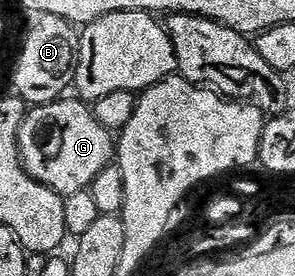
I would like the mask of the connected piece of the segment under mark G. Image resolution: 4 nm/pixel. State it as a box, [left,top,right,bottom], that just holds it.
[19,98,117,197]

